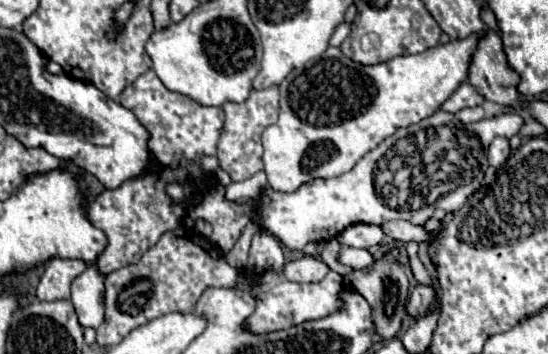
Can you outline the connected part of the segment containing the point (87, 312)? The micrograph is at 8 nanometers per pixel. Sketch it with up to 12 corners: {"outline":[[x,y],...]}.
{"outline":[[94,264],[72,282],[84,328],[102,324],[104,276]]}

